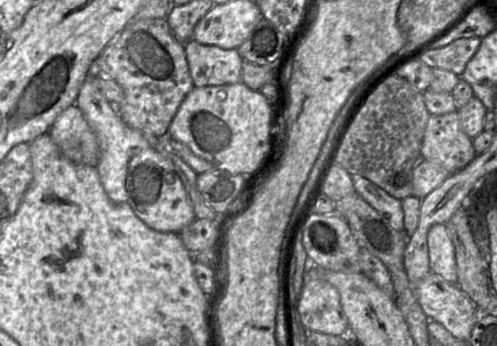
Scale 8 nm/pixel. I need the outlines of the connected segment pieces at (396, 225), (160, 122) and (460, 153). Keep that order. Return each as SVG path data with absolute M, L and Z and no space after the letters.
M351 175L351 179L355 191L380 214L386 217L392 228L403 231L404 212L402 201L360 175Z
M151 18L140 20L136 23L129 24L113 41L111 41L98 56L94 62L94 72L99 76L104 76L116 81L124 91L124 99L119 105L114 105L122 120L131 128L143 133L144 135L154 135L156 137L167 136L167 131L171 121L173 120L175 114L178 111L179 106L182 101L188 95L190 91L194 88L194 84L190 75L188 62L185 54L185 44L176 40L173 36L168 21L166 18Z
M458 110L429 116L420 154L421 158L442 166L450 174L475 159L472 139L461 128Z

